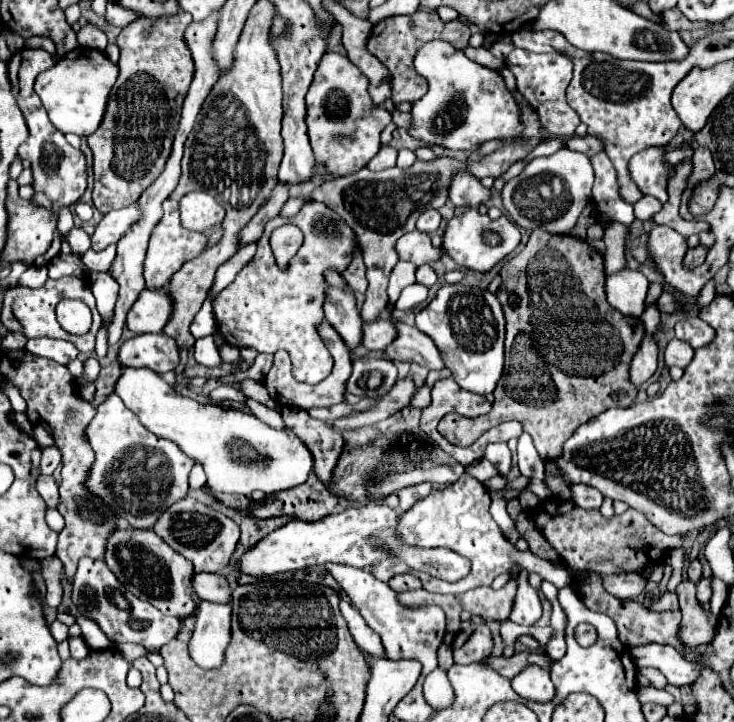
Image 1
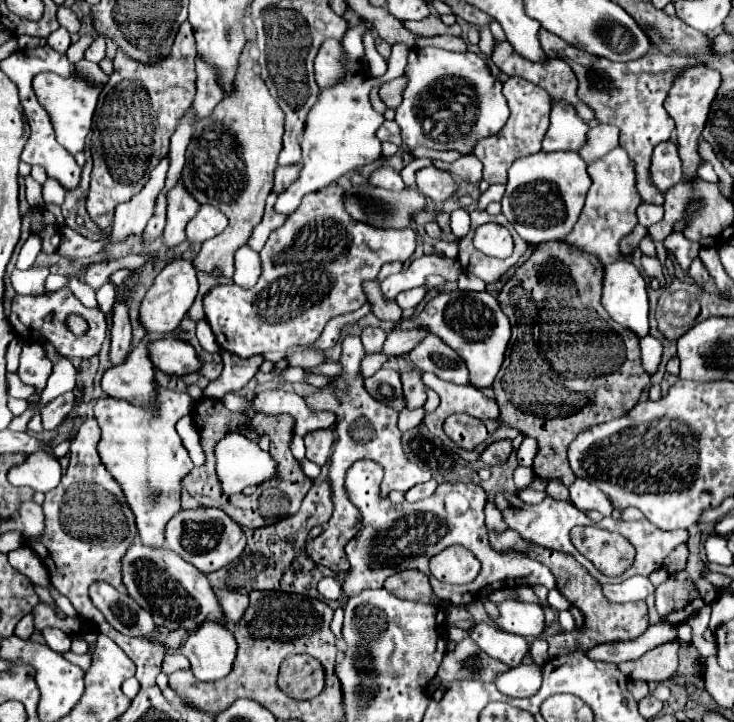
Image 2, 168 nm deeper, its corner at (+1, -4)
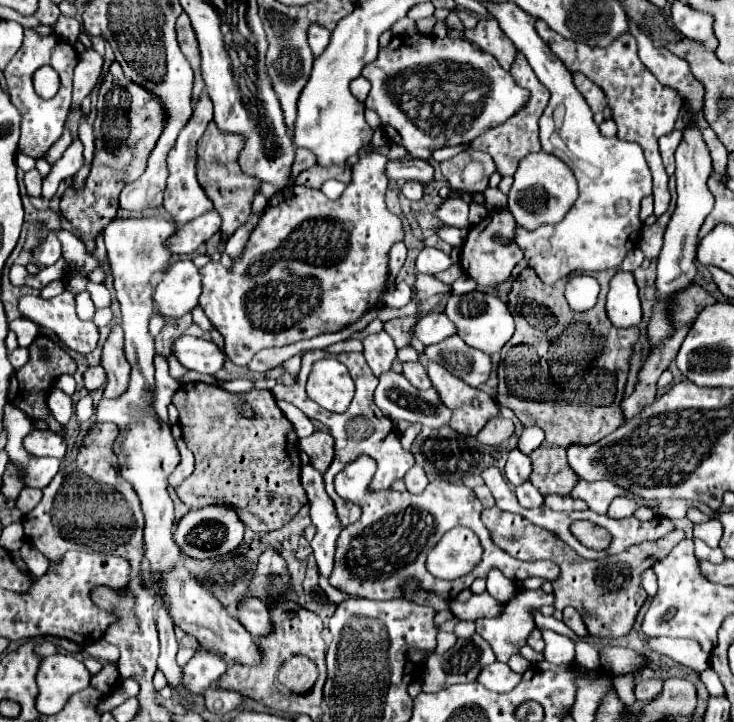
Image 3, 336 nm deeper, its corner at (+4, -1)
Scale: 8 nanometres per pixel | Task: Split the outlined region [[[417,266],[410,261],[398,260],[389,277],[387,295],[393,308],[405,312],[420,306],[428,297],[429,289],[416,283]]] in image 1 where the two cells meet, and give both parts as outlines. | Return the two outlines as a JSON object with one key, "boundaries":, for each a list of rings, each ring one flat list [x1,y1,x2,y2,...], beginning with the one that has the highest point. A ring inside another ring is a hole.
{"boundaries":[[[398,260,394,269,391,271,389,277,389,284,387,287,387,295,389,298,389,304,395,304,395,301,399,299,401,291,416,282,417,266,410,261]],[[414,282,412,285,408,285,407,288,401,291,401,295,399,295,399,299,395,301,395,304,393,304,393,308,408,312,412,308,420,306,428,295,428,287]]]}

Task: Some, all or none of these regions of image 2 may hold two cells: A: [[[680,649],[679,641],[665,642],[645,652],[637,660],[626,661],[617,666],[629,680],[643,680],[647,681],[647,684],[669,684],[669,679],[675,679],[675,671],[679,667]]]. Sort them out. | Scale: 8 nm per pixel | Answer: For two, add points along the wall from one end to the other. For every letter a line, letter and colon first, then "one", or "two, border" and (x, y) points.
A: one

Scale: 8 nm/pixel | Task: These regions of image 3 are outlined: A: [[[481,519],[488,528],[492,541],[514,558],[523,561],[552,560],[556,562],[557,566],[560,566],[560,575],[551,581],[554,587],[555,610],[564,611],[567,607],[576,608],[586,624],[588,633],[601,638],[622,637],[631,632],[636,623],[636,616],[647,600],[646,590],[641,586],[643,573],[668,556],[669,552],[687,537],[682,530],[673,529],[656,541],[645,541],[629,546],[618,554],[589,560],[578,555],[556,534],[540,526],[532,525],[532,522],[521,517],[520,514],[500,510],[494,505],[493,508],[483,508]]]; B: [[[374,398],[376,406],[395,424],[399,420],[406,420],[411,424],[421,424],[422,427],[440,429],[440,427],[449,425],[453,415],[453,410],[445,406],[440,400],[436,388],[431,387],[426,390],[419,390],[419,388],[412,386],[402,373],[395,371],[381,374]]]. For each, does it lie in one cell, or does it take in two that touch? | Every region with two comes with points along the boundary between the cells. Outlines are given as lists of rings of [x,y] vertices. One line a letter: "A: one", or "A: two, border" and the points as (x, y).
A: one
B: one

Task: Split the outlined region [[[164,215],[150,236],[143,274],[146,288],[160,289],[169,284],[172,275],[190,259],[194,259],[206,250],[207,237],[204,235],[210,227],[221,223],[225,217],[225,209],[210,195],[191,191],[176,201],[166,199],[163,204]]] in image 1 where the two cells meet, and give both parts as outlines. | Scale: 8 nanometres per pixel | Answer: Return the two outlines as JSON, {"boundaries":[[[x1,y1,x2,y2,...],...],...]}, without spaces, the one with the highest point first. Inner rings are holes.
{"boundaries":[[[191,191,179,201,181,224,189,231,204,234,210,227,221,223,225,217,225,209,210,195]],[[166,199,163,204,164,215,150,236,143,274,146,288,160,289,169,284,172,275,190,259,194,259,206,250,207,237,196,231,189,231,181,224,179,201]]]}

